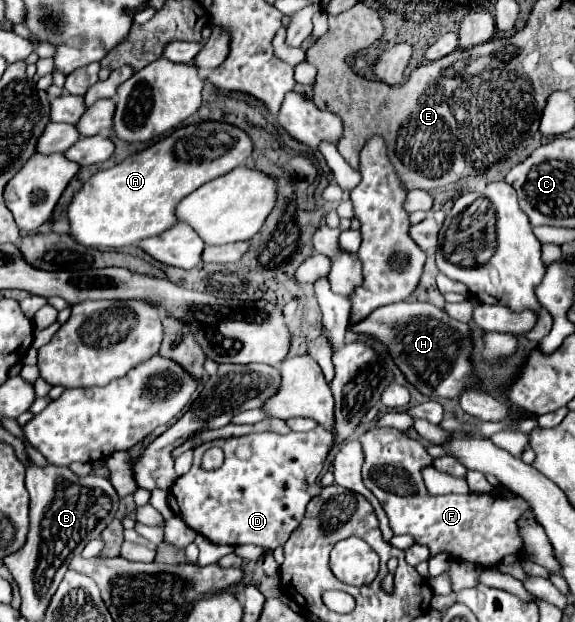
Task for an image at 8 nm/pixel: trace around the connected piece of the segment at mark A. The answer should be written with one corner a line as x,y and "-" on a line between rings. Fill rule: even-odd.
203,120
177,128
149,148
125,158
113,168
93,174
73,196
67,216
71,236
99,250
119,250
143,238
157,236
177,224
177,204
217,176
241,166
253,152
251,136
235,124

